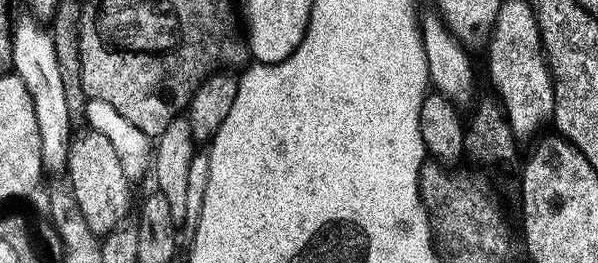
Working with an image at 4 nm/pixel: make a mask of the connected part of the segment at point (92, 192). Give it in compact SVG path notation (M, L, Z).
M91 129L77 134L68 145L68 165L66 176L72 182L70 194L86 219L86 223L97 237L103 237L115 230L133 210L133 184L122 173L122 163L118 161L118 153L114 153L114 145L102 137L102 133Z

